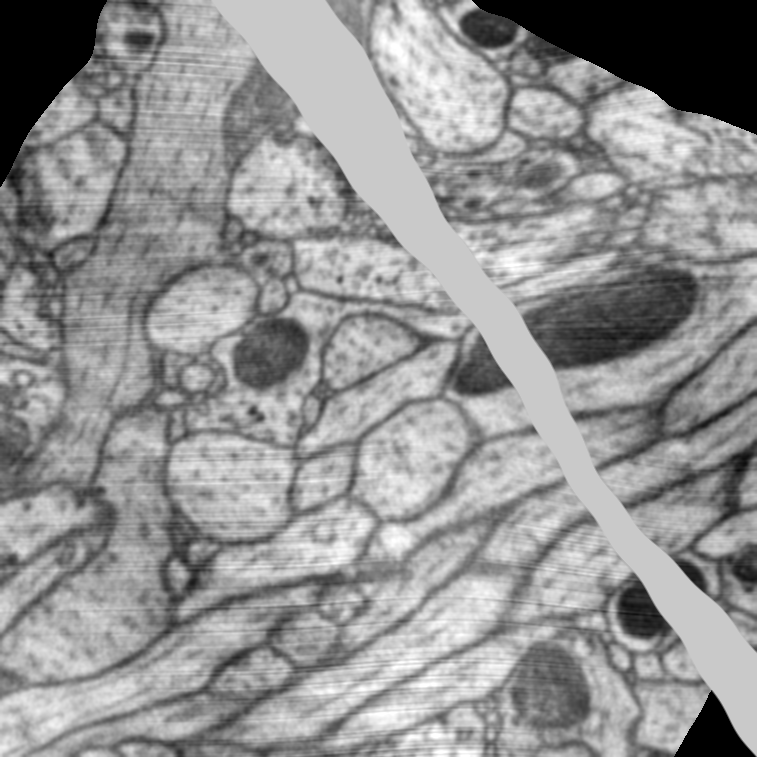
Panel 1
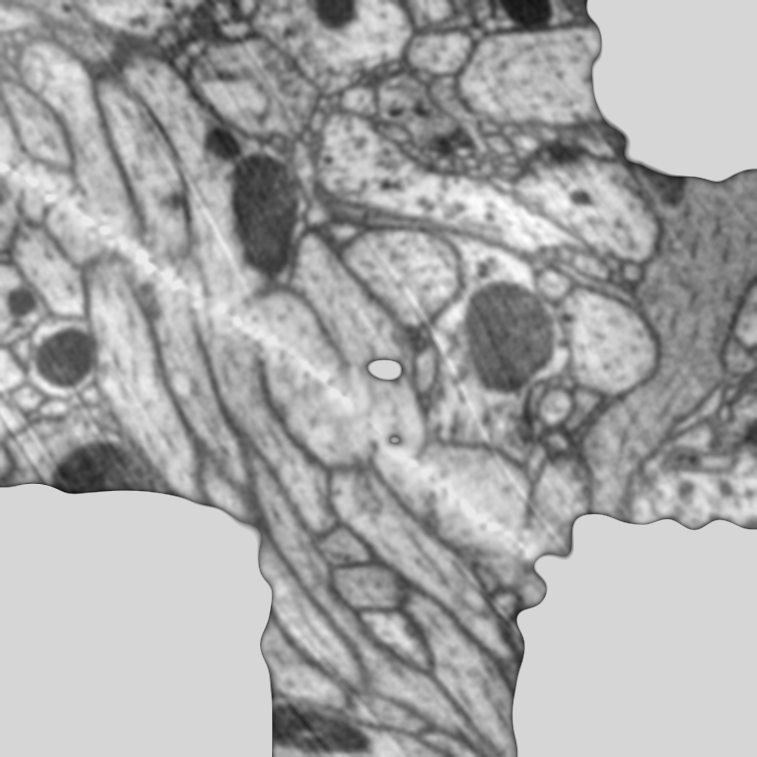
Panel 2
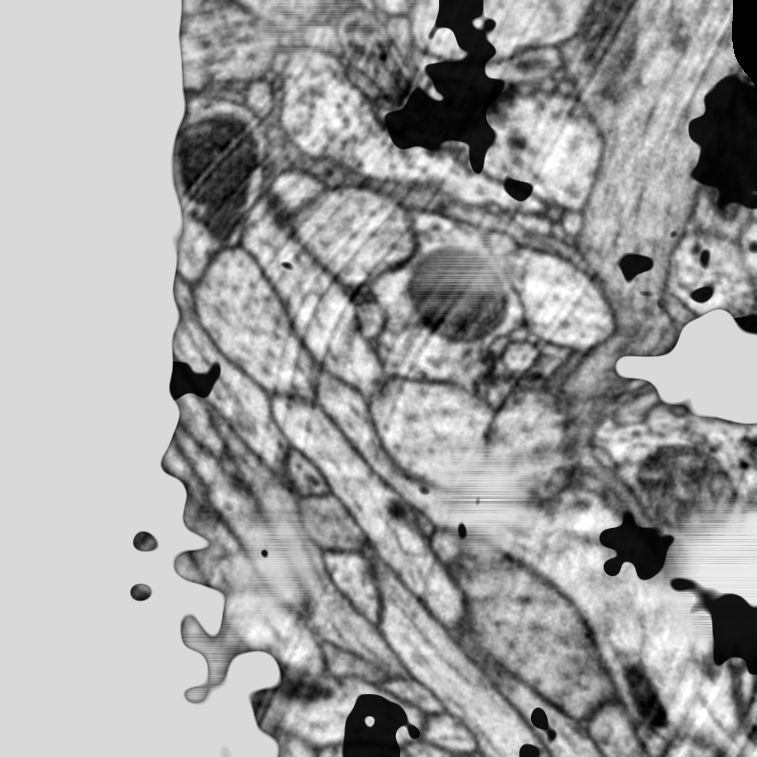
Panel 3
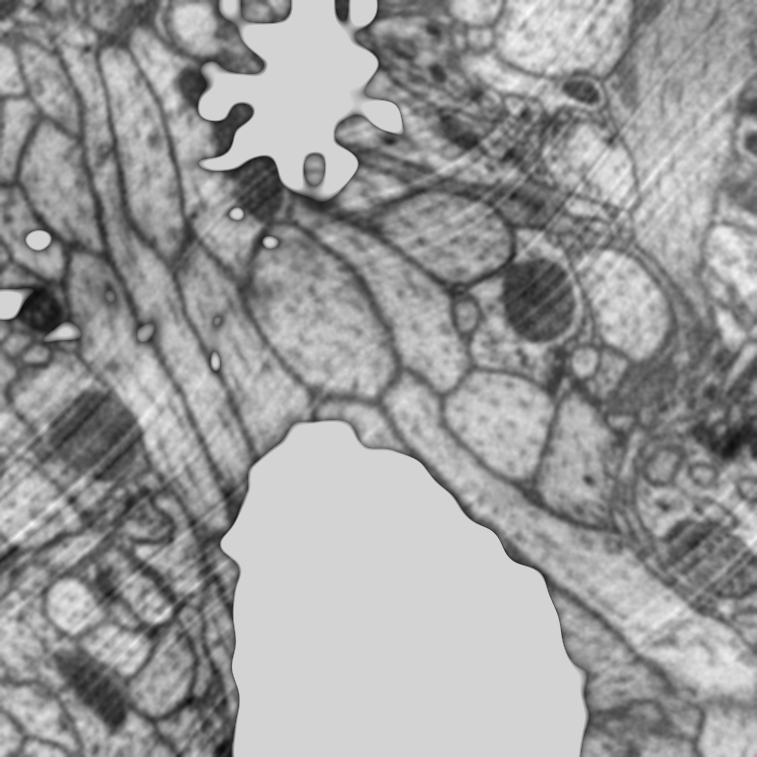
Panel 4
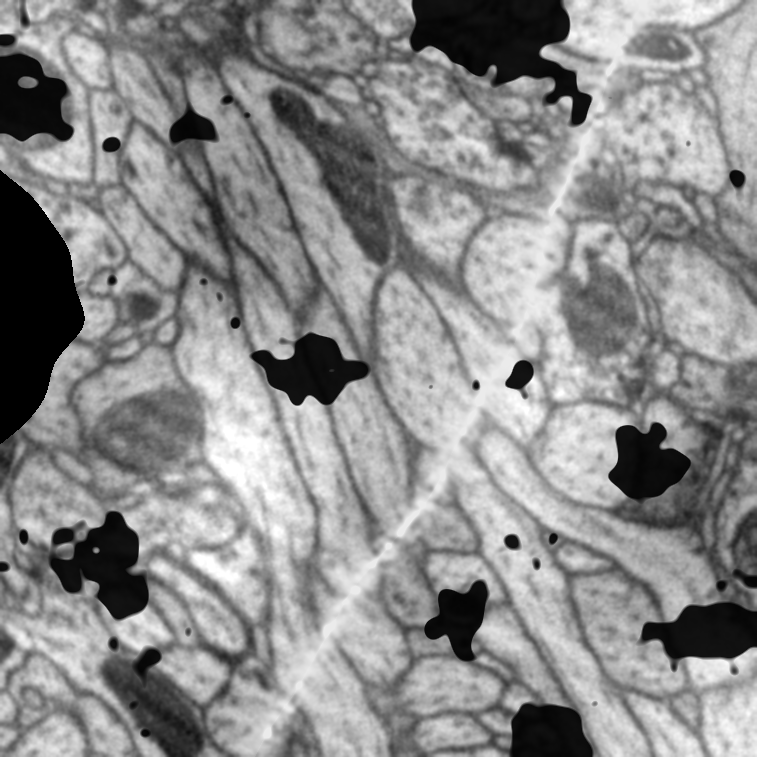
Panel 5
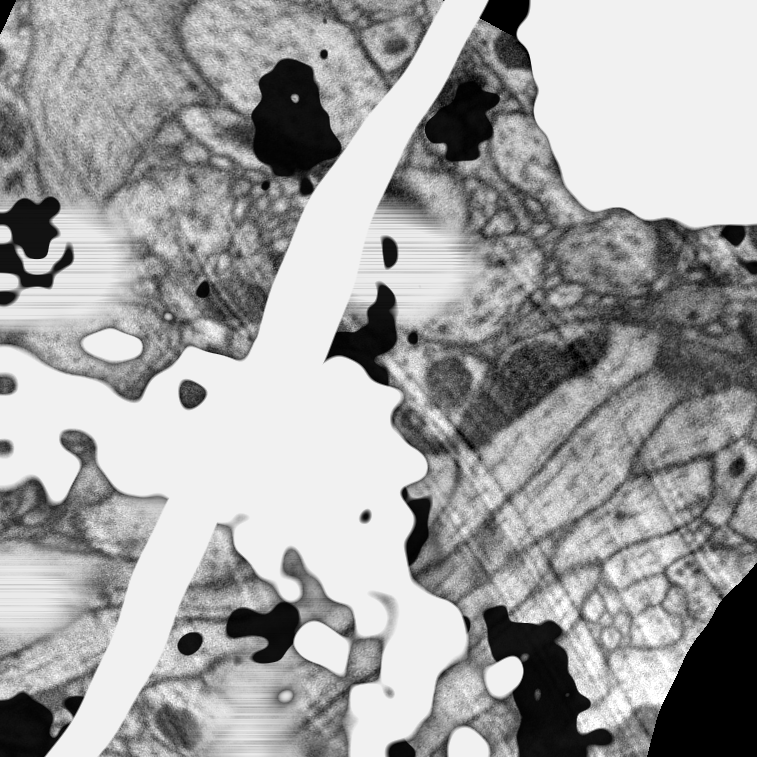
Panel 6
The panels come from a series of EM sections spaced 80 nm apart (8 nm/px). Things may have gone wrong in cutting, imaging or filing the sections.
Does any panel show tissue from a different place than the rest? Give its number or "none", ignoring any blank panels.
none

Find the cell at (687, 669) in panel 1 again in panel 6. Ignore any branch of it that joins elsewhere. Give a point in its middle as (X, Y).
(653, 628)

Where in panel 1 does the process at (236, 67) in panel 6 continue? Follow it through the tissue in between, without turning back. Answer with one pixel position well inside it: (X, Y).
(453, 97)

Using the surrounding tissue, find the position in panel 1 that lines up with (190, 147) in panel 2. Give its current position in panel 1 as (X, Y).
(739, 309)

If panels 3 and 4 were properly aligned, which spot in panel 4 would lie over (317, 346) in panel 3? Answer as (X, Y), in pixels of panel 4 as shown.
(397, 332)

